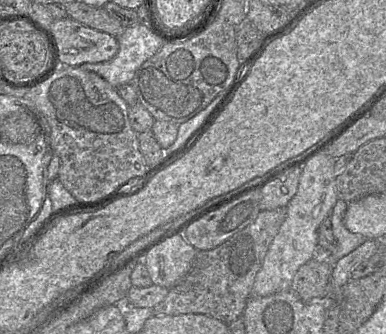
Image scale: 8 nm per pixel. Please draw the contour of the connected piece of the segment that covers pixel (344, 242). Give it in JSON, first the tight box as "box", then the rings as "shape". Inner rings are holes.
{"box":[328,199,366,264],"shape":[[[338,199],[331,212],[331,226],[337,243],[334,251],[328,255],[328,259],[333,264],[350,254],[366,240],[361,234],[352,233],[345,227],[344,215],[347,206],[348,203],[346,201]]]}

